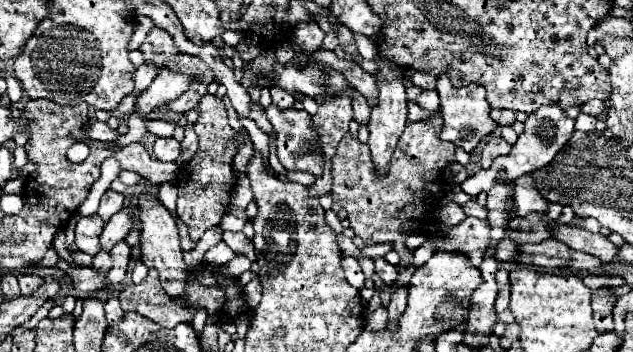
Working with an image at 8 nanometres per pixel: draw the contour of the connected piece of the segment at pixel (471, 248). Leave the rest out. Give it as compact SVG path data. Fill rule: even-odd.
M465 218L457 226L449 230L439 230L443 240L435 244L435 250L439 252L461 252L469 258L473 266L481 264L481 256L485 254L485 248L489 246L489 224L485 220L477 218Z

